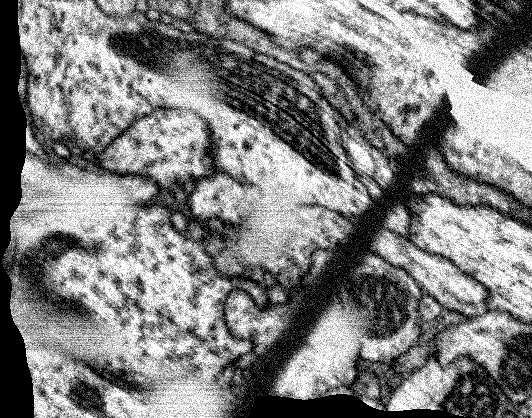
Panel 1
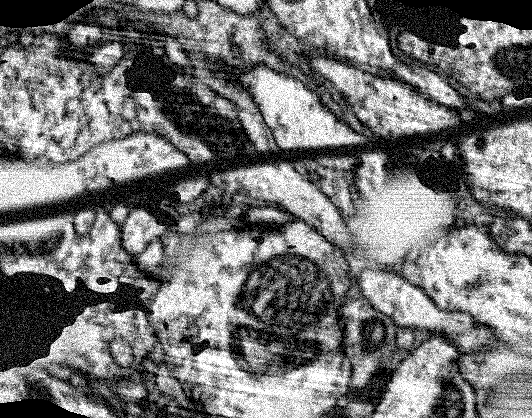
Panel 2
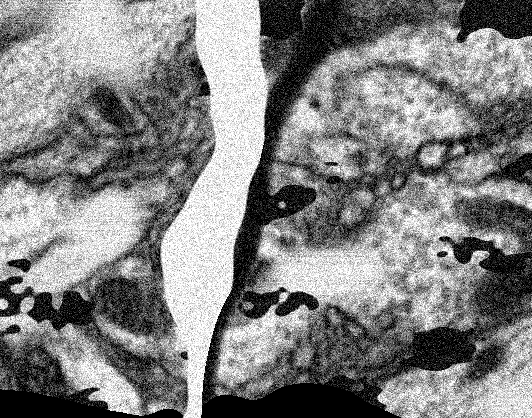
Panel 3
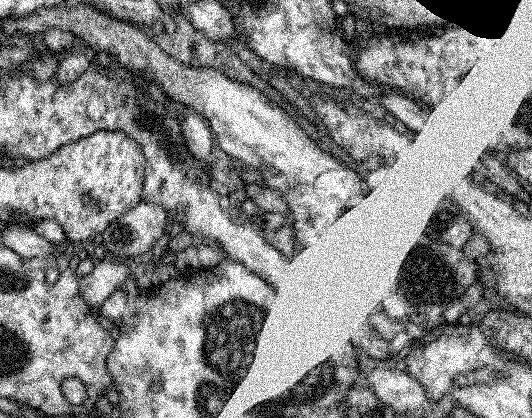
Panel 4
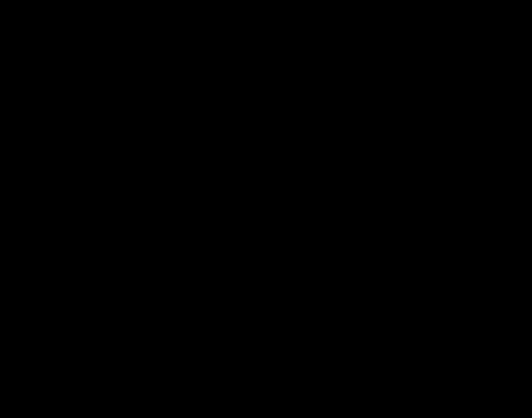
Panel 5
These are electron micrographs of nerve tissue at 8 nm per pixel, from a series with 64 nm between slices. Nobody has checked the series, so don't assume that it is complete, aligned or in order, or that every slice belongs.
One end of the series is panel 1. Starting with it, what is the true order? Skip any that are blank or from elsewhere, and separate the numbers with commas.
1, 3, 2, 4

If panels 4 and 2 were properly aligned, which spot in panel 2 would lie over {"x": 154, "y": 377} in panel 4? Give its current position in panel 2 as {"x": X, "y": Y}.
{"x": 188, "y": 325}

